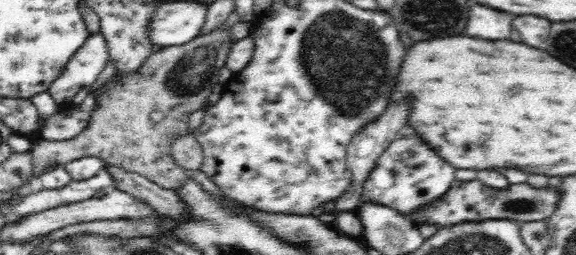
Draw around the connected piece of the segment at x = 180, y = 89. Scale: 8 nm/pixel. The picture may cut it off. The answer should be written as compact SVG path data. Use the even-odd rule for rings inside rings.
M217 27L201 33L187 44L160 47L143 62L137 74L127 78L112 77L97 100L89 126L79 136L62 141L41 139L34 144L30 151L35 165L33 177L38 177L43 169L55 163L99 157L106 164L136 172L157 186L177 188L189 175L174 163L170 155L172 144L185 132L189 116L201 109L212 94L212 84L219 70L225 68L227 54L231 54L235 42L229 27ZM155 110L166 117L158 125L149 121L149 114Z

